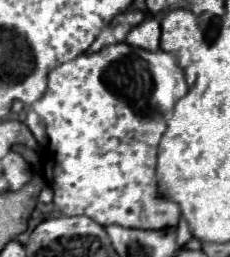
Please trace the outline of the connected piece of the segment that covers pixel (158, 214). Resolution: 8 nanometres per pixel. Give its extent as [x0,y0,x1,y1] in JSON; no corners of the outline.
[31,43,189,229]

